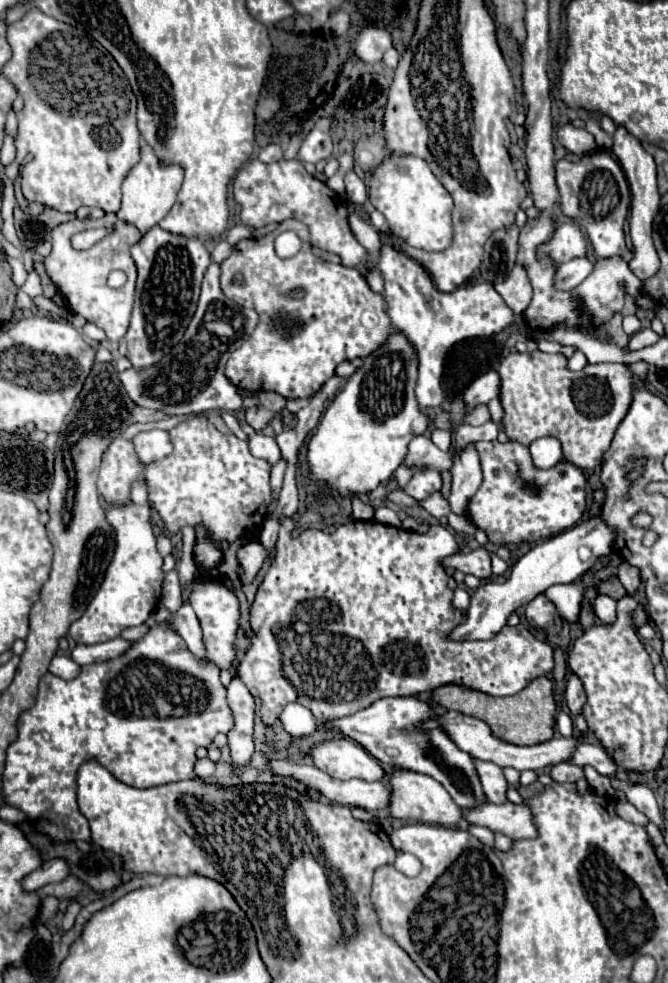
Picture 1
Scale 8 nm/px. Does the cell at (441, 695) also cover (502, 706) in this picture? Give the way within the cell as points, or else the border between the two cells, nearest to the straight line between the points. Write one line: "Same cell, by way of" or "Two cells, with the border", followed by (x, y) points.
Same cell, by way of (470, 707)

